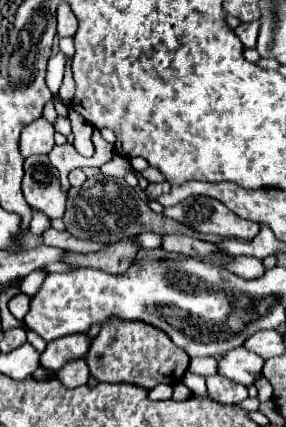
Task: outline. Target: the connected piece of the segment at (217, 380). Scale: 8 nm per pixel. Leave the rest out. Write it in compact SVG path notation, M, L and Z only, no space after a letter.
M212 375L206 387L209 388L211 400L219 404L239 404L241 400L247 398L247 388L243 384L231 382L221 375Z

